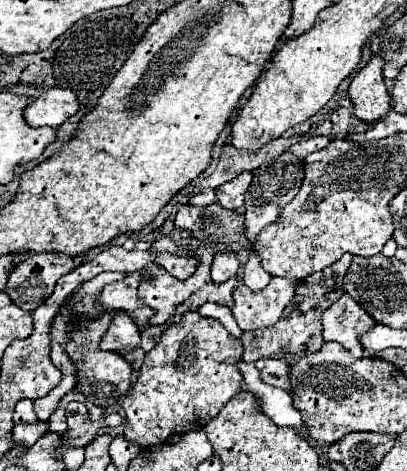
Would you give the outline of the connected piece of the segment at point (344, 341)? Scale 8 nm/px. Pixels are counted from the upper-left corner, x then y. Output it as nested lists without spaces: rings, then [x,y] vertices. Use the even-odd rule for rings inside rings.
[[[343,294],[339,302],[325,310],[321,322],[325,342],[333,340],[355,356],[367,356],[365,350],[359,346],[359,336],[365,334],[365,330],[371,330],[375,322],[349,294]]]

